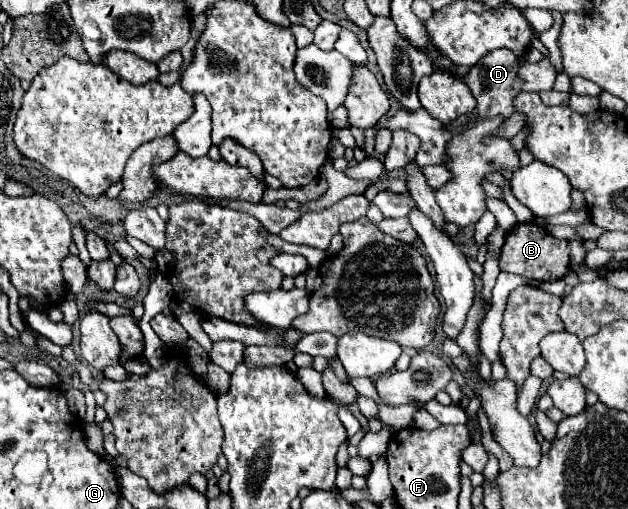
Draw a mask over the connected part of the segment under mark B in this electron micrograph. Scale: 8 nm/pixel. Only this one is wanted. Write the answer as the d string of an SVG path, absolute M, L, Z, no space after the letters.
M535 222L515 224L505 236L505 244L501 248L501 258L499 258L499 268L501 272L519 274L527 280L537 280L537 282L561 280L571 270L569 242L557 240L551 234L545 234L545 230L537 226Z

